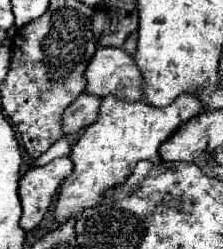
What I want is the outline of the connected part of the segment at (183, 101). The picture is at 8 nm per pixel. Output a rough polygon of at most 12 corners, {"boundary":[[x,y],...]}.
{"boundary":[[103,98],[71,148],[59,190],[63,224],[103,202],[139,160],[197,116],[201,100],[167,108]]}

